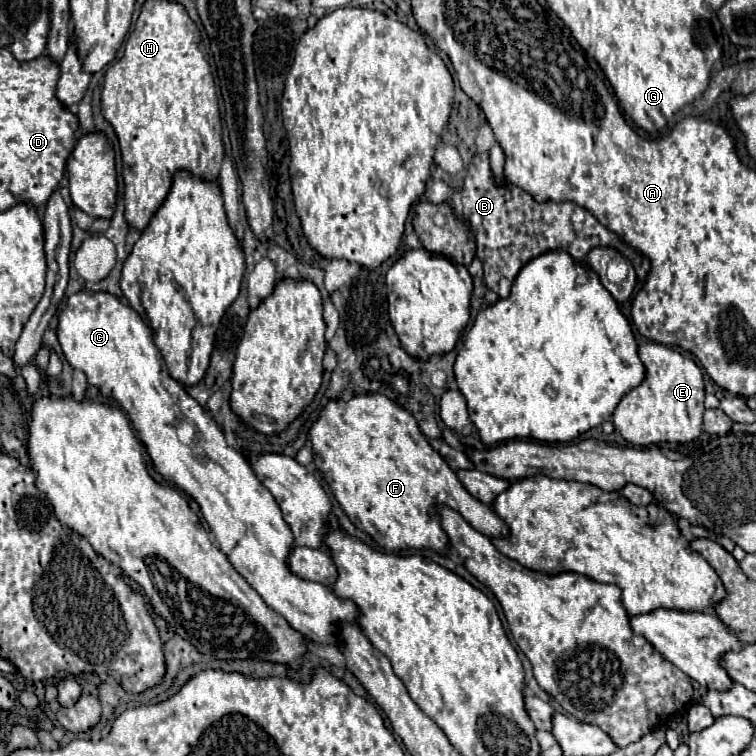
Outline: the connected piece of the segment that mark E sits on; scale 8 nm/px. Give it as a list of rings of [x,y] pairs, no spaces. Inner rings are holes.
[[[652,341],[640,345],[638,355],[646,367],[646,377],[618,403],[612,415],[616,431],[632,445],[694,441],[702,433],[704,413],[704,379],[700,367],[692,357]]]

